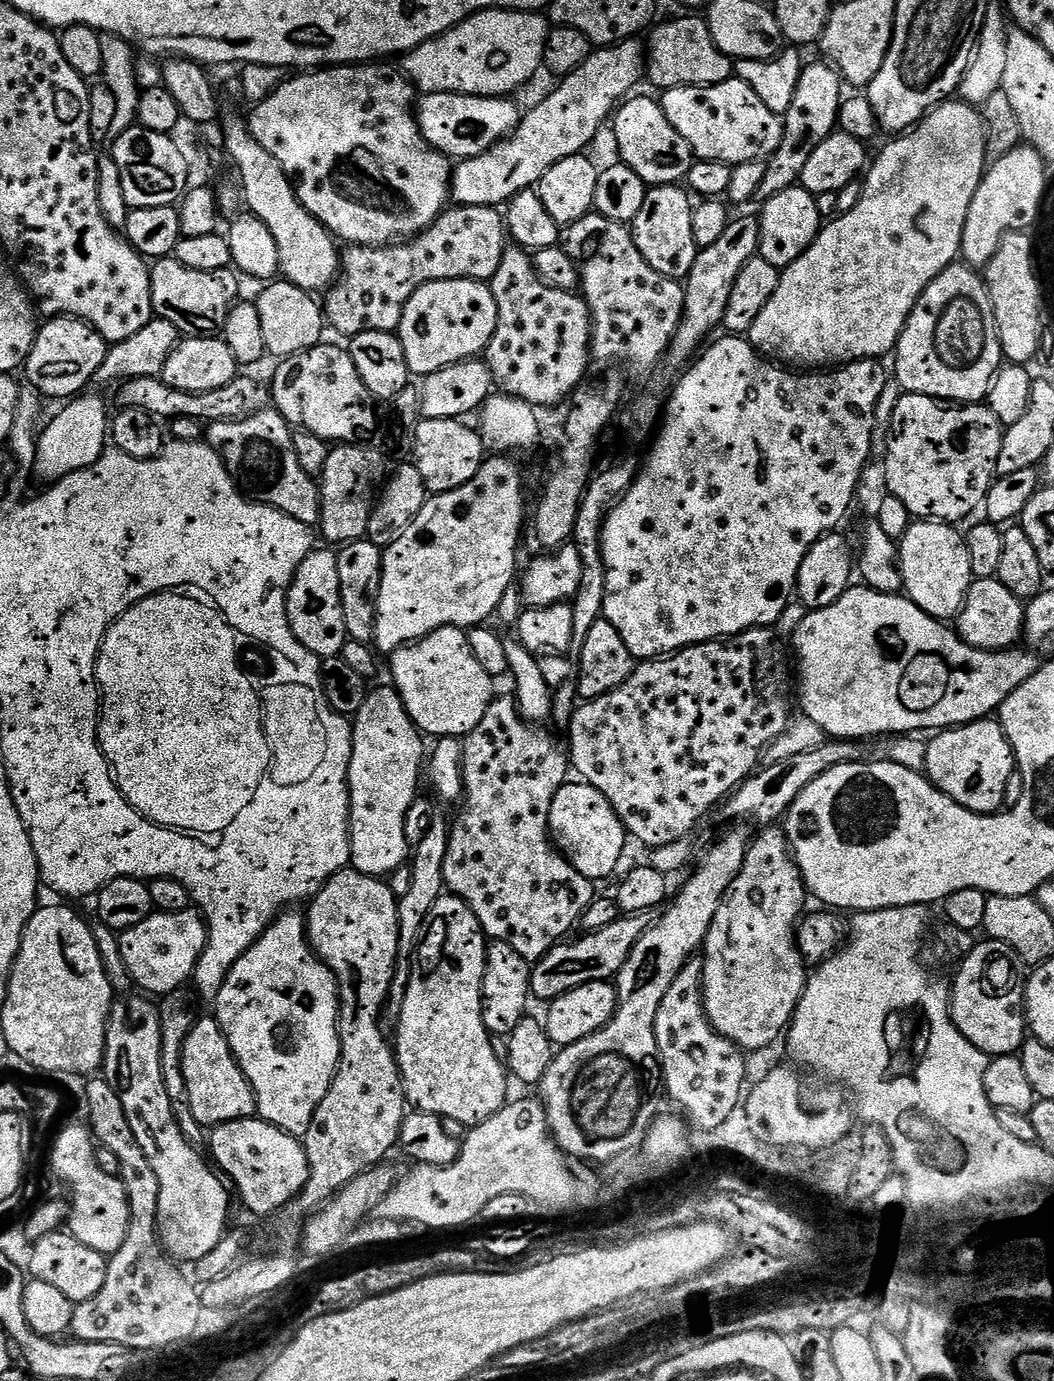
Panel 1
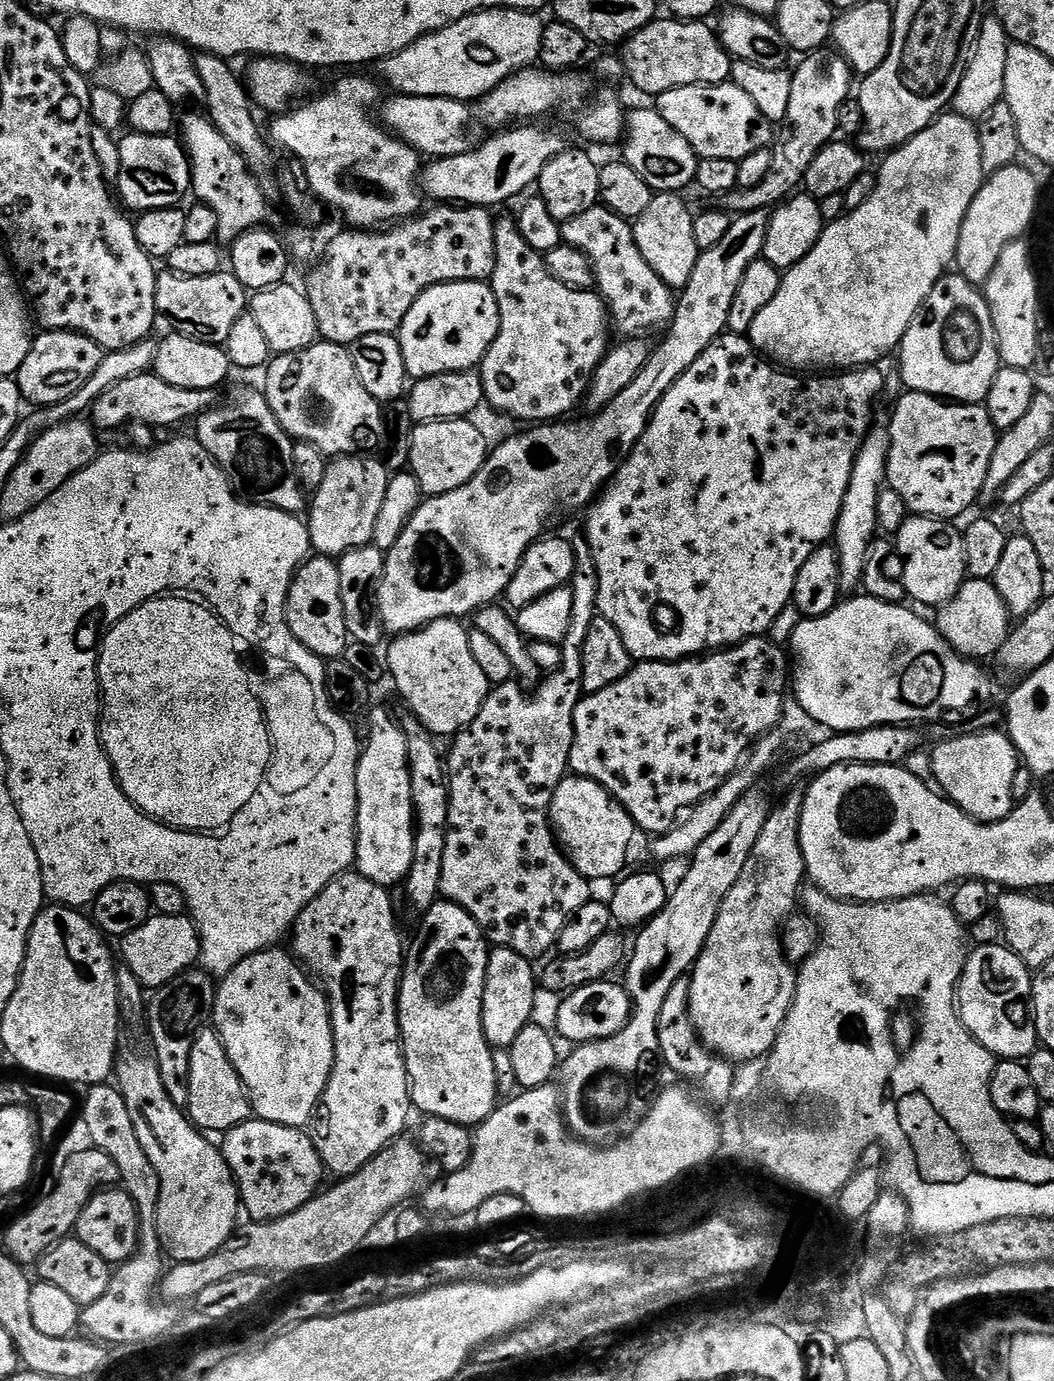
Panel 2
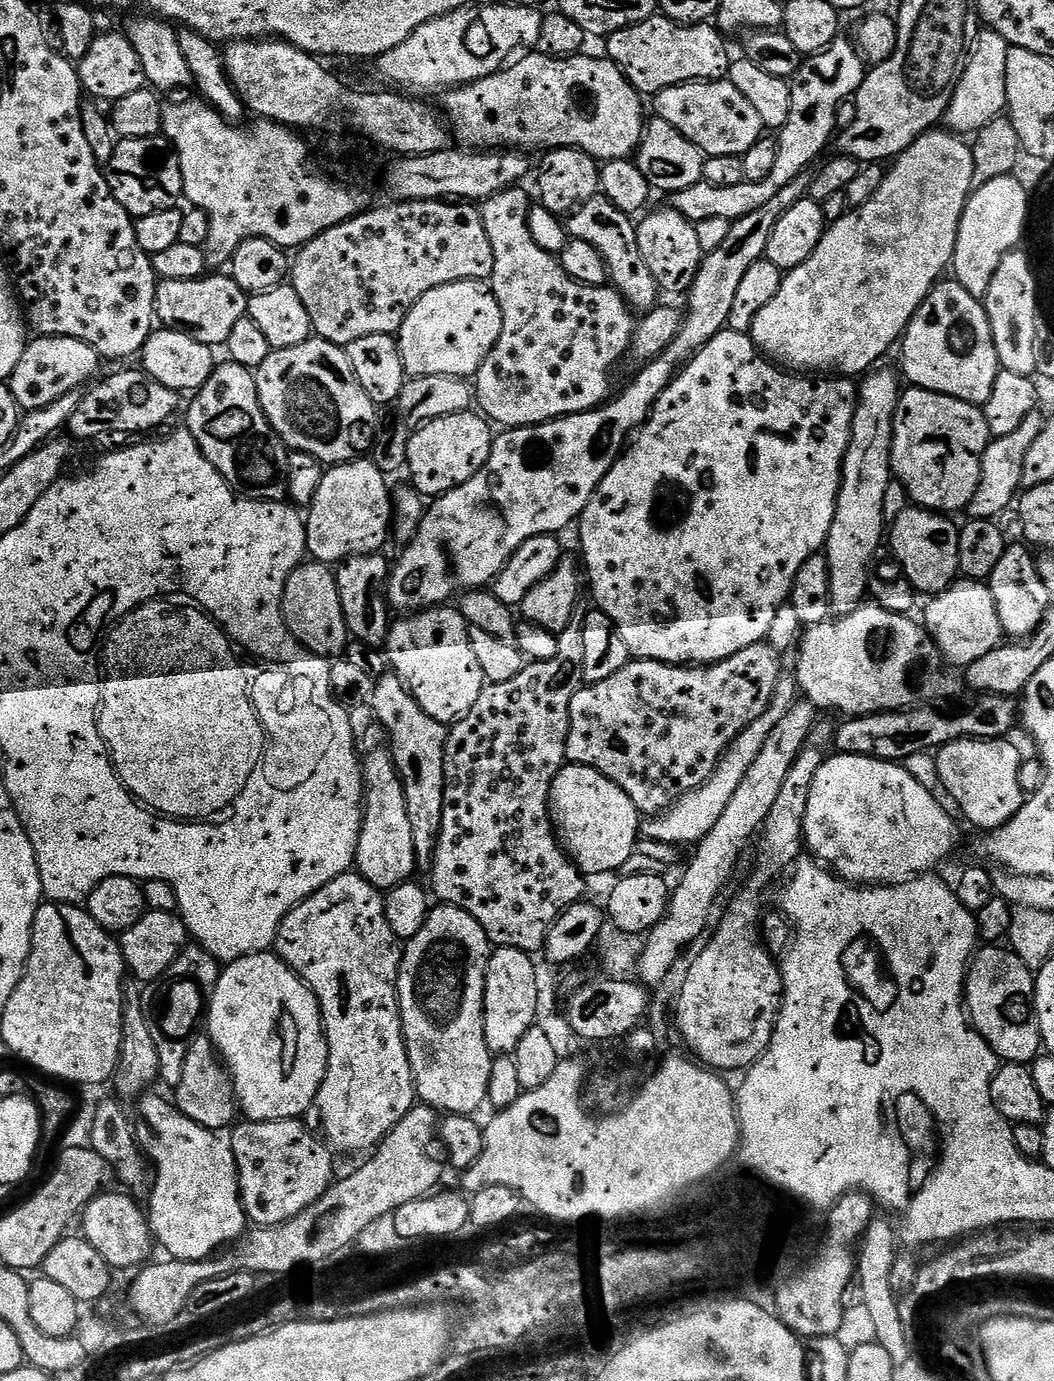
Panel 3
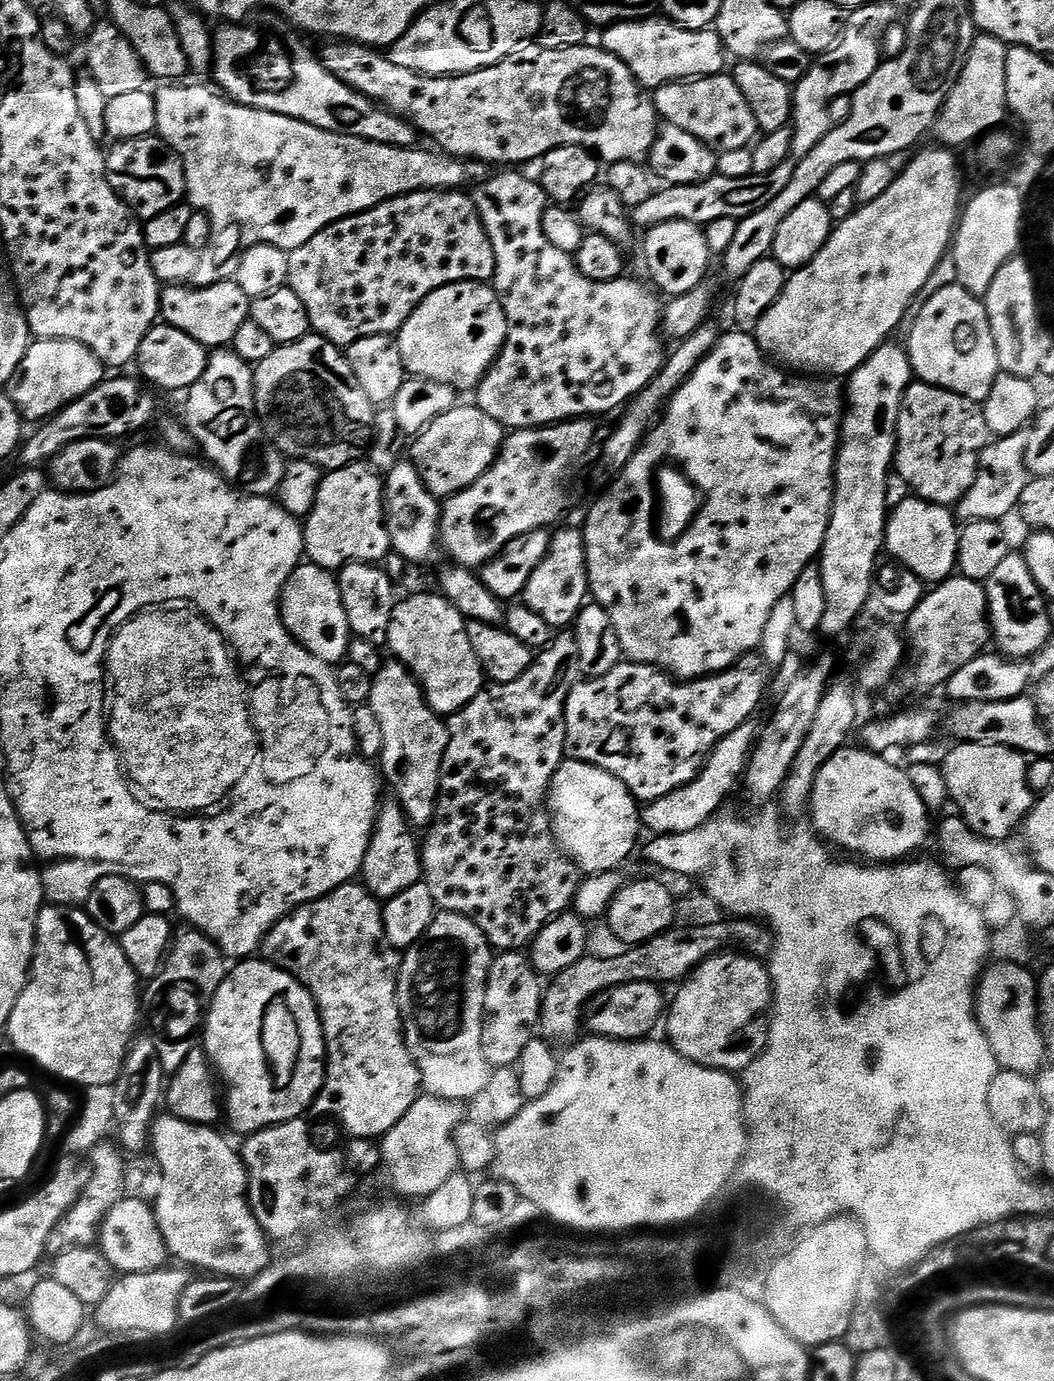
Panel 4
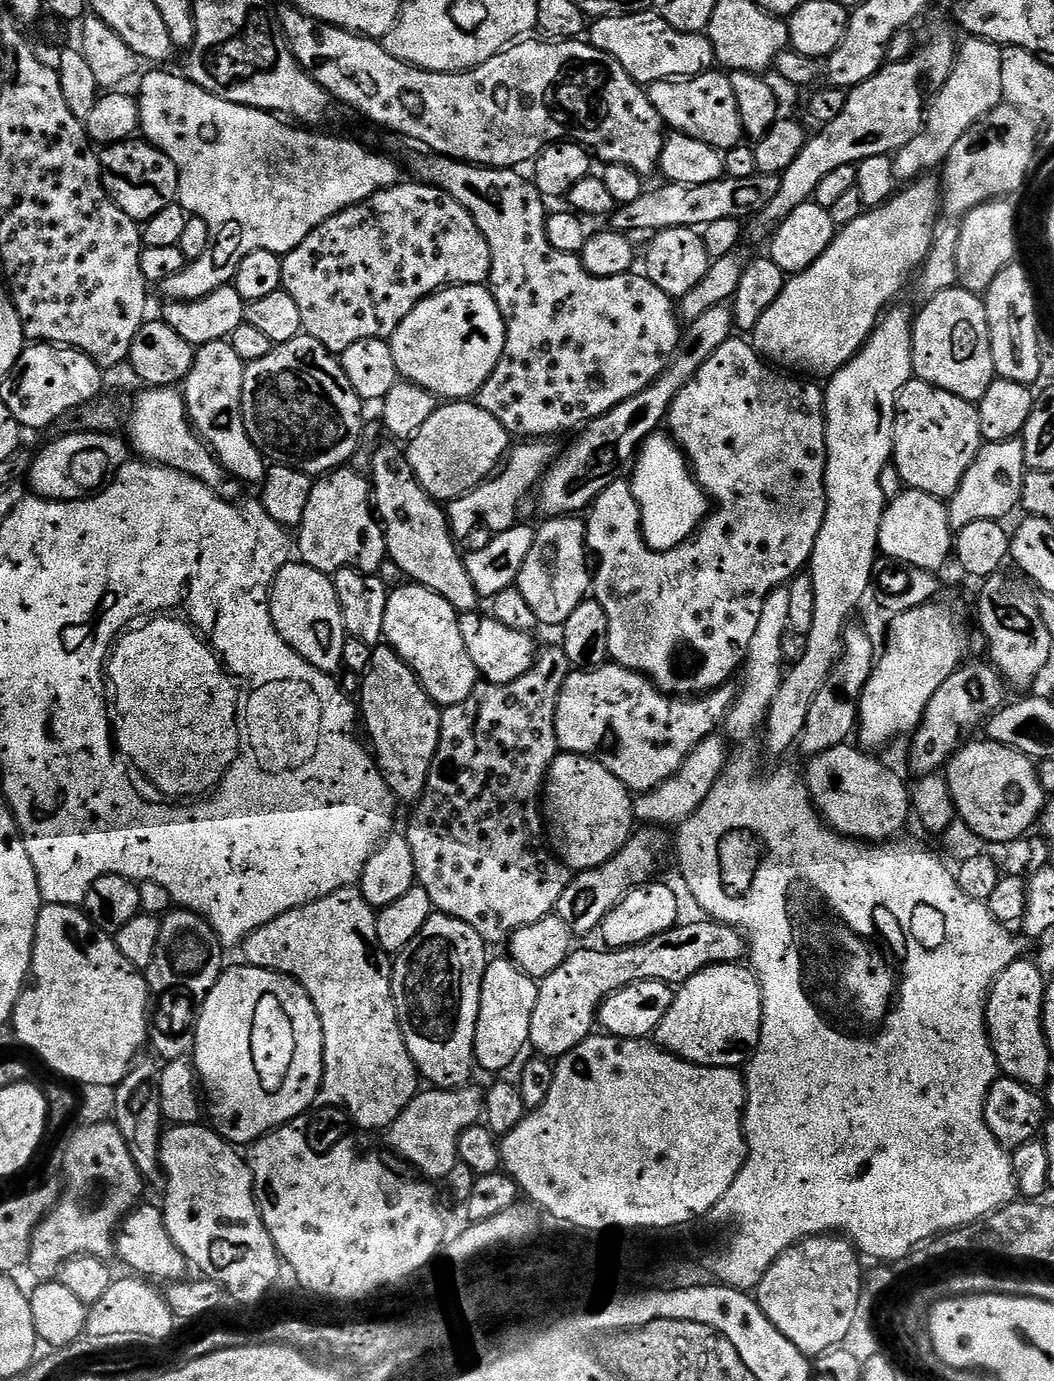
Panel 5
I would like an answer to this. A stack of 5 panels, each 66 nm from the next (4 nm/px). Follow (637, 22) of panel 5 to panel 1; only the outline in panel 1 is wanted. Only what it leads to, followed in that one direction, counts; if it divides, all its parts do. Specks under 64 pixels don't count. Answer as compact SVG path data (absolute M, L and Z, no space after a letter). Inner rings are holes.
M684 14L681 20L672 20L669 24L657 23L651 29L652 37L646 40L646 76L659 90L709 88L733 79L733 57L718 50L708 29L707 19L700 17L699 20L696 16L699 15Z

